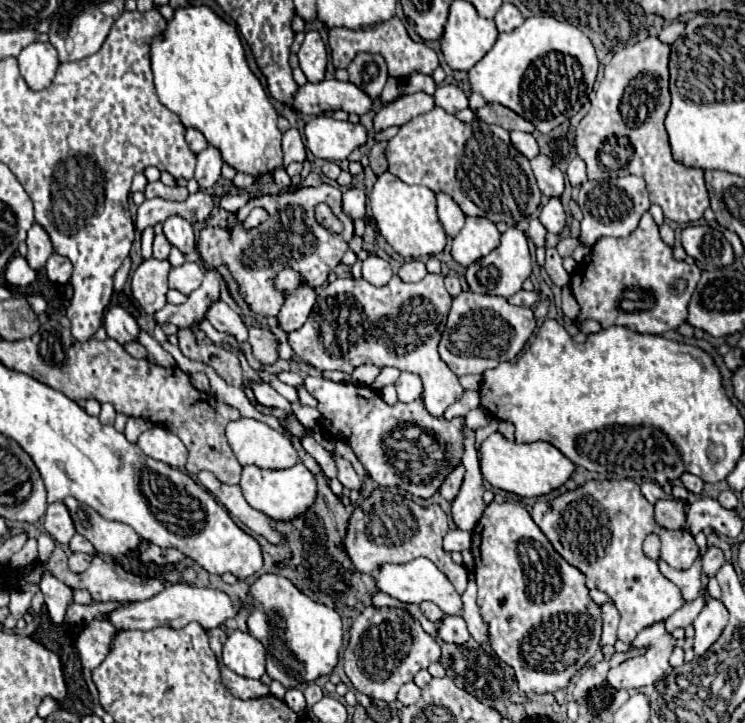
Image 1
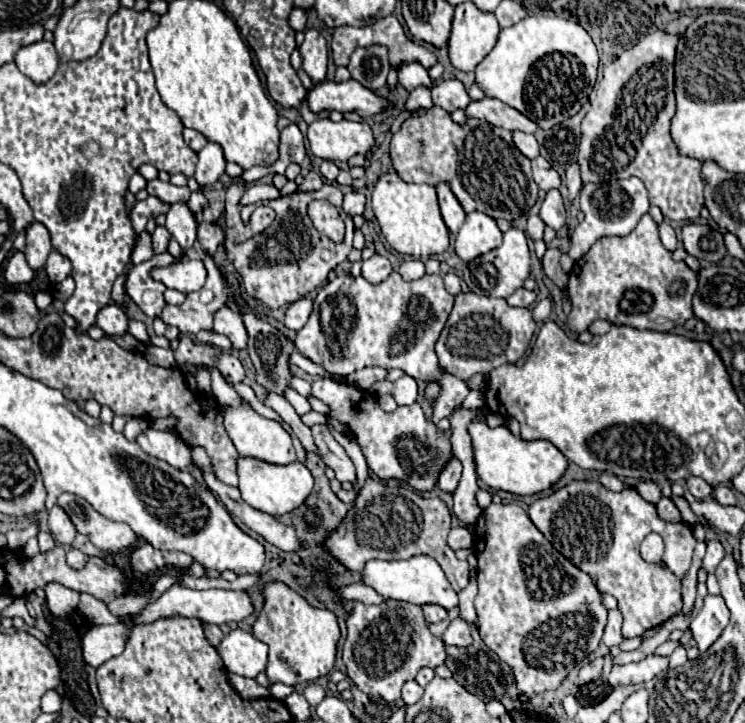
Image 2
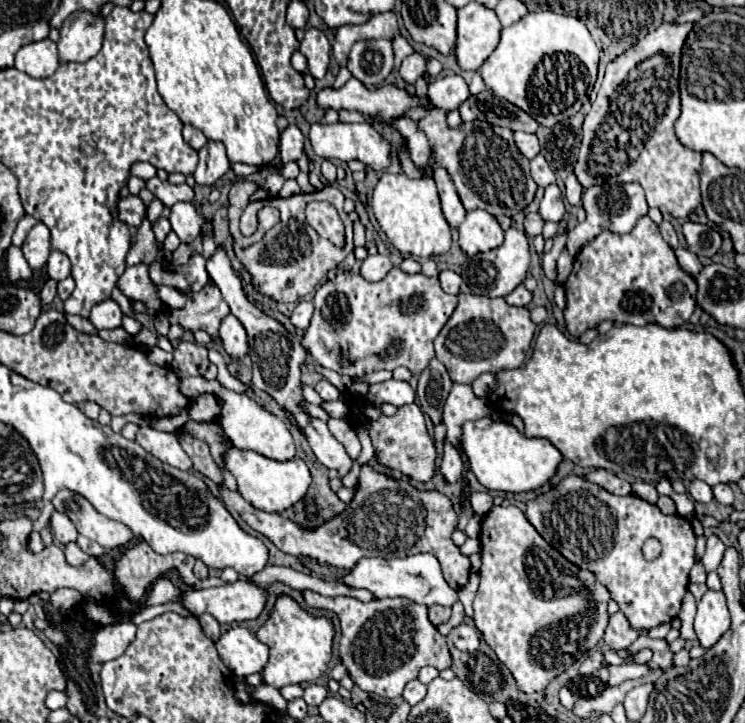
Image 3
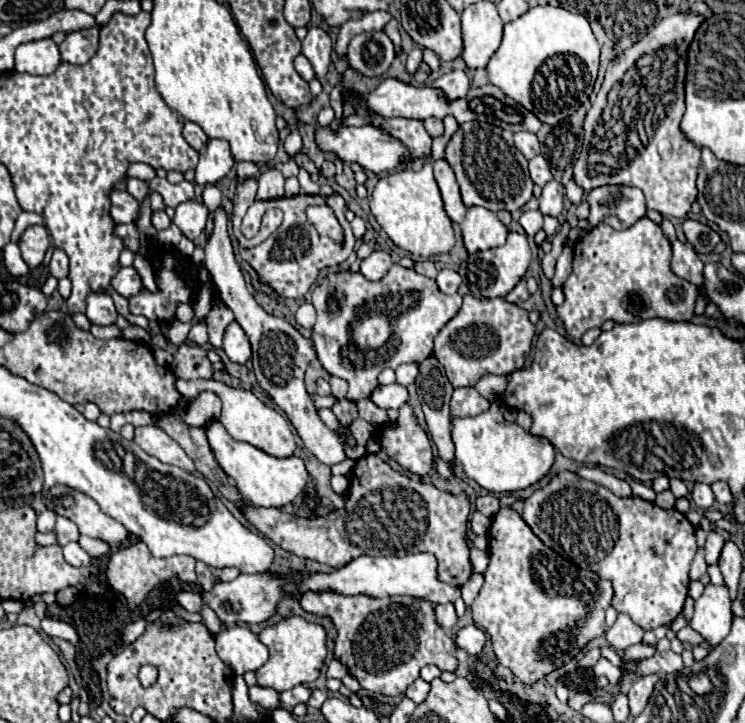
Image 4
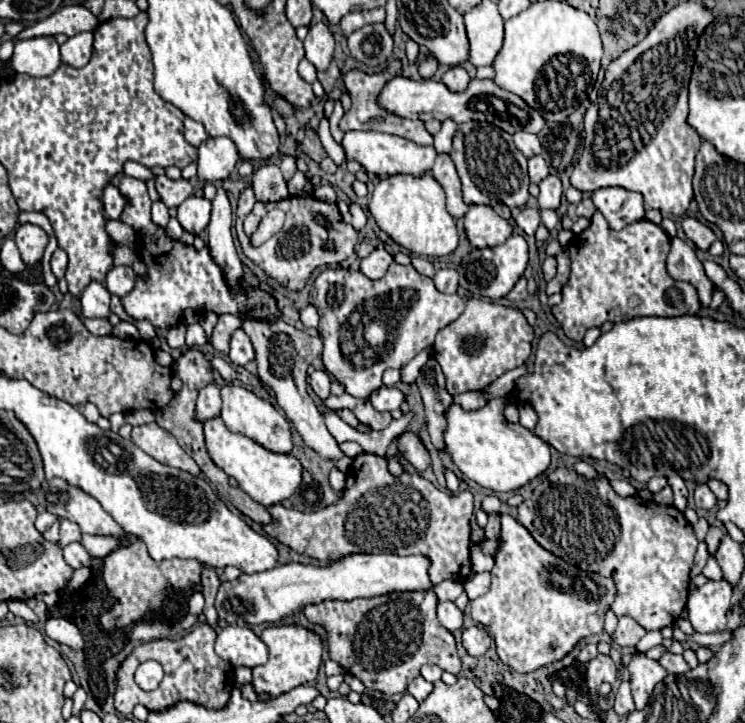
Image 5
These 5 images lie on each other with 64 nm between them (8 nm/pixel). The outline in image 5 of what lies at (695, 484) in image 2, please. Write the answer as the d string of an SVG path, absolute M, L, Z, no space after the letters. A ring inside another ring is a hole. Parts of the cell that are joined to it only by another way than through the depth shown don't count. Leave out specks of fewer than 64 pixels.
M698 484L696 492L694 492L694 502L696 502L696 506L702 508L702 510L712 510L712 508L718 504L716 496L710 492L710 488L708 488L706 484Z

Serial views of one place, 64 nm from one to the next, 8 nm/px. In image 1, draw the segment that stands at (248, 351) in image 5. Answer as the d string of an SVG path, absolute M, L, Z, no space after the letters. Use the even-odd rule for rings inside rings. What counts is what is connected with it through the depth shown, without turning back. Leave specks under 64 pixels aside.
M216 302L208 314L206 314L208 322L218 330L218 332L226 332L226 334L232 334L240 344L248 340L248 328L244 326L242 318L224 302Z

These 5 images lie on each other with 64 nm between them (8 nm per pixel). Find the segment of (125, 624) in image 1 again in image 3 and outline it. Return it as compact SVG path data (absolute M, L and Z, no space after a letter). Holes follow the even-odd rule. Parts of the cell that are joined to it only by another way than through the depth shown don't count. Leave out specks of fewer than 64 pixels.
M238 578L232 584L186 592L182 604L196 616L210 612L220 624L232 624L256 620L266 602L268 596L260 590L260 584L252 582L250 578Z

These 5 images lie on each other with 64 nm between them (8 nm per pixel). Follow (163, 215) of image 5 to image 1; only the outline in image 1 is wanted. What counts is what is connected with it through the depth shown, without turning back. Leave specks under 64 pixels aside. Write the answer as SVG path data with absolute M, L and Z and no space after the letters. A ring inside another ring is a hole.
M156 234L154 238L154 258L168 258L170 254L170 244L164 240L164 234Z

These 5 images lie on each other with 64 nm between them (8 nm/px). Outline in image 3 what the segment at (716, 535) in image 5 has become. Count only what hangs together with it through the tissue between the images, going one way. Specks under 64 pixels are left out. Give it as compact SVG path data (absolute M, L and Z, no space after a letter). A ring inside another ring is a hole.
M712 534L712 536L708 538L706 552L704 552L704 556L702 556L702 562L704 562L706 570L710 570L710 572L712 572L712 570L716 570L716 568L718 568L718 564L720 564L720 560L722 560L724 550L726 550L724 542L722 542L716 534Z

